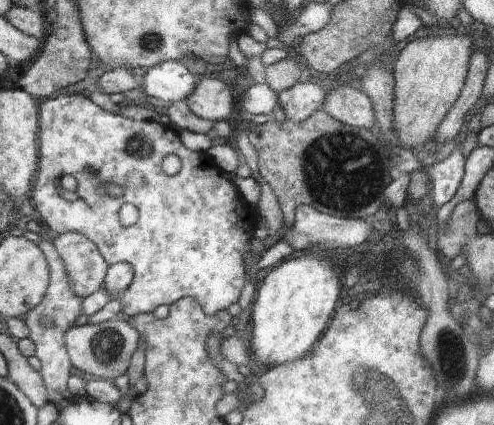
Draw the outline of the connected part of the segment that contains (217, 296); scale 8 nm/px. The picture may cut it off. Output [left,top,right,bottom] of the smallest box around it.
[32,95,258,319]

